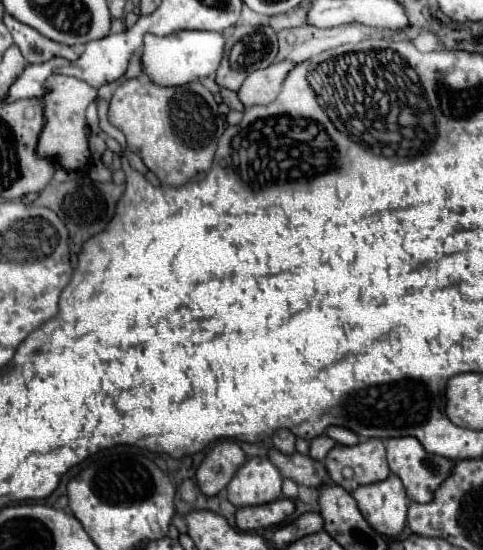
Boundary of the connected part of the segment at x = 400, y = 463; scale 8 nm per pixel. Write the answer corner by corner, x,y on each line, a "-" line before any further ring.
412,436
386,440
386,450
388,450
388,466
390,466
390,472
396,474
402,480
408,498
412,502
420,502
420,504
426,504
426,502
430,502
434,498
434,492
442,486
442,482
446,482
450,478
452,468
456,464
450,458
428,454
422,448
422,444
416,438
412,438

